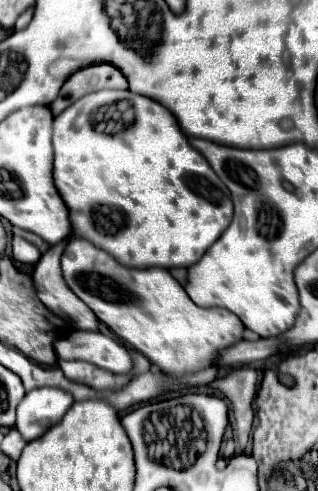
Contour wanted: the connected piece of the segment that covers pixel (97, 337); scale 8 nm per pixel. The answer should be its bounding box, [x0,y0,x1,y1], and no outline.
[55,332,133,374]

